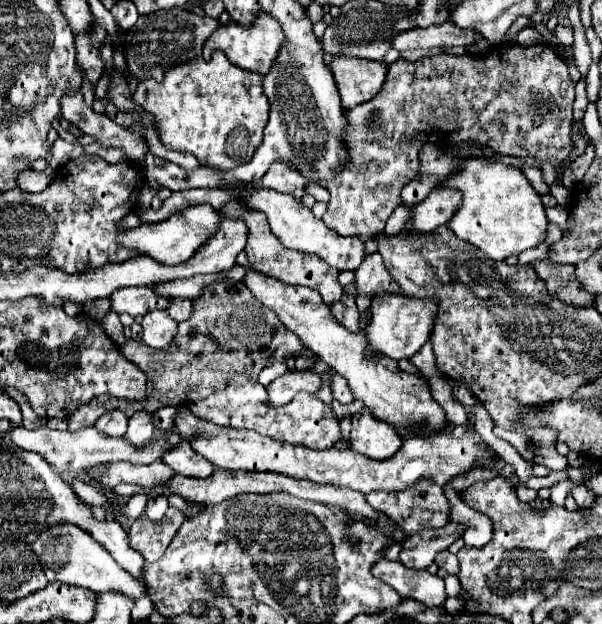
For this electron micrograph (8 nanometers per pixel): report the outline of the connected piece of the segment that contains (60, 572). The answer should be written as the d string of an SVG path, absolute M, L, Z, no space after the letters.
M58 523L46 529L46 533L40 533L38 539L32 543L32 551L38 555L38 561L42 565L44 575L48 581L60 581L68 585L86 587L94 593L98 591L118 591L126 593L128 597L140 599L144 595L144 585L136 581L130 573L126 573L112 557L110 553L96 543L84 529L72 523Z

